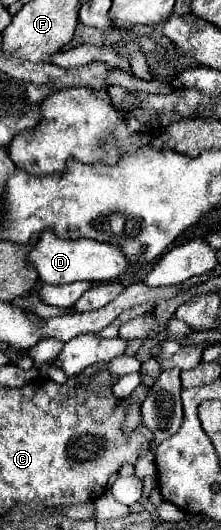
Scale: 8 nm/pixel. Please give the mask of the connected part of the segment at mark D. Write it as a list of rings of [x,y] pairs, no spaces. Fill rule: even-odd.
[[[52,230],[42,234],[40,242],[28,254],[28,260],[32,260],[34,268],[40,274],[40,280],[46,284],[72,284],[80,280],[100,284],[100,282],[116,280],[128,268],[128,260],[124,258],[124,252],[120,252],[120,248],[116,248],[114,244],[84,240],[84,238],[64,240],[64,238],[58,238]]]

